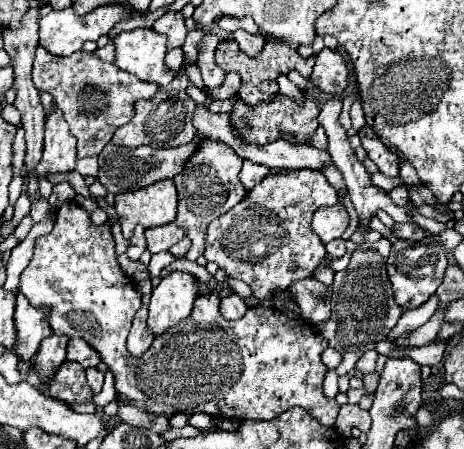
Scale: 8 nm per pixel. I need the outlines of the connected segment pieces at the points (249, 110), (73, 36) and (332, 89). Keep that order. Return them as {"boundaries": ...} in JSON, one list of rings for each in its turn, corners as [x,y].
{"boundaries":[[[[304,92],[304,102],[302,104],[294,102],[292,98],[286,98],[286,96],[278,94],[268,104],[248,106],[246,102],[242,102],[242,100],[238,100],[234,96],[234,112],[230,114],[230,118],[232,118],[232,124],[234,124],[236,132],[238,132],[238,136],[244,138],[246,142],[252,142],[252,144],[258,144],[258,146],[264,146],[264,144],[270,144],[270,142],[278,140],[282,130],[294,134],[300,142],[304,142],[318,128],[318,104],[308,92]]],[[[108,4],[108,6],[96,8],[88,16],[78,16],[72,8],[52,10],[50,14],[40,18],[40,42],[38,42],[38,46],[42,46],[44,50],[48,50],[54,56],[70,56],[76,50],[80,50],[86,40],[98,40],[102,34],[108,34],[108,30],[114,24],[128,20],[130,16],[138,16],[138,14],[134,14],[130,8],[126,8],[122,4]]],[[[324,48],[316,58],[310,80],[326,94],[342,94],[350,84],[348,62],[340,52]]]]}

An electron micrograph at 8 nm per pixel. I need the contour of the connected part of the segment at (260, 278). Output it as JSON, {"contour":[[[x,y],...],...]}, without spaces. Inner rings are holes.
{"contour":[[[292,170],[288,174],[270,174],[256,188],[248,192],[248,196],[236,204],[230,212],[218,216],[210,222],[206,230],[206,250],[204,258],[208,262],[216,262],[230,278],[244,280],[258,300],[264,300],[276,290],[286,290],[294,280],[310,278],[314,270],[326,262],[326,248],[316,232],[310,228],[310,216],[322,206],[338,204],[338,192],[320,170]]]}

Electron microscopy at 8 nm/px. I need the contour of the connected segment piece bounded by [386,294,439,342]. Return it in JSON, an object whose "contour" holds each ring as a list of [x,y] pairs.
{"contour":[[[434,294],[419,308],[405,310],[396,326],[387,335],[386,339],[392,342],[398,337],[412,332],[424,325],[435,312],[438,303],[438,296],[437,294]]]}

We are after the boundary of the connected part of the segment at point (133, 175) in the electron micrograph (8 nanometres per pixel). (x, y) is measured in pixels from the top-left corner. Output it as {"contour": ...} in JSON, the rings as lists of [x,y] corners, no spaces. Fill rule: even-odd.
{"contour":[[[196,136],[186,146],[166,148],[166,150],[156,150],[156,148],[150,148],[150,146],[122,148],[122,146],[116,146],[116,144],[110,142],[110,144],[104,146],[104,150],[98,156],[98,162],[100,162],[98,180],[108,188],[108,192],[122,194],[126,190],[138,190],[138,188],[150,186],[158,180],[174,178],[178,172],[182,172],[182,164],[186,164],[186,160],[190,160],[190,156],[198,150],[200,142],[202,142],[202,136]]]}

